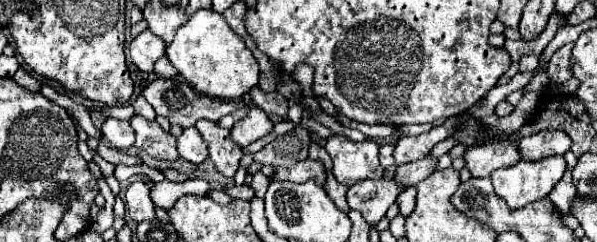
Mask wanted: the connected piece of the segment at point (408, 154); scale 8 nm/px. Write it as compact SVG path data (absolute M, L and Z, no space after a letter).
M434 126L430 132L426 134L420 134L420 136L406 136L406 138L400 138L396 142L396 148L394 148L394 160L396 164L408 164L408 162L416 162L420 158L424 158L430 148L434 144L438 144L440 140L448 138L450 136L450 130L444 128L444 126Z

